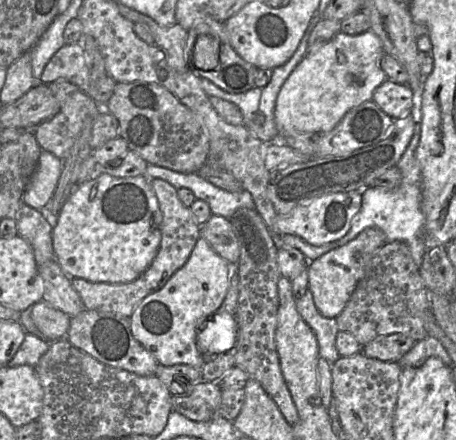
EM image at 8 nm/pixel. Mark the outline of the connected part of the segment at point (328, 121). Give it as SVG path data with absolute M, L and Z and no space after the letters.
M341 30L318 50L310 50L283 83L275 104L274 120L278 140L297 132L326 133L331 131L352 108L372 99L375 89L387 78L380 61L385 51L378 36L371 30L349 35Z

